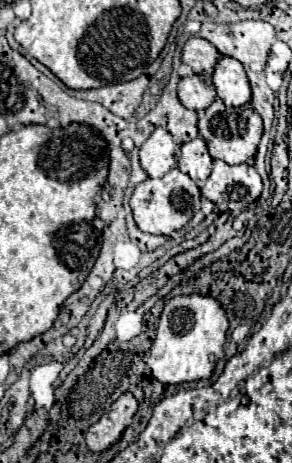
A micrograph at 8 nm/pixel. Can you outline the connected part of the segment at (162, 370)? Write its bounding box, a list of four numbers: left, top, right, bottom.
[148,294,228,384]

